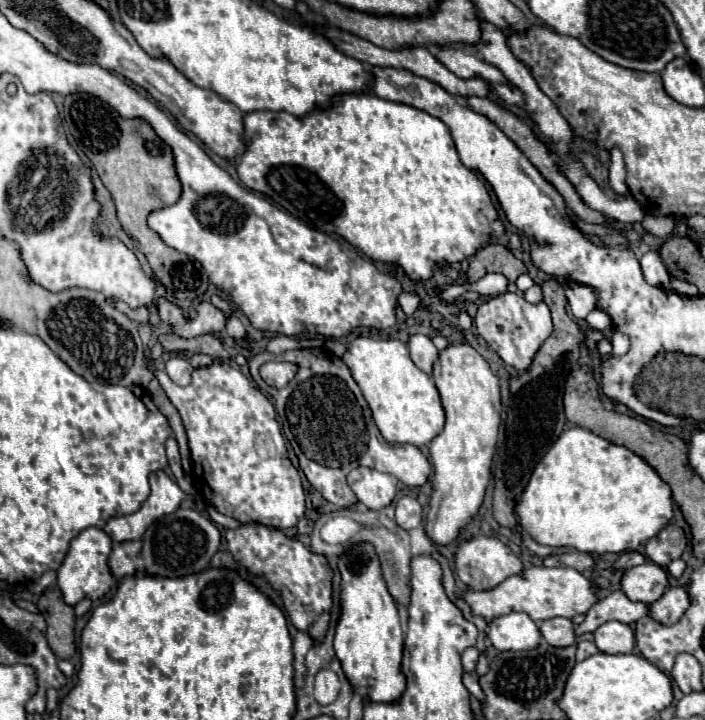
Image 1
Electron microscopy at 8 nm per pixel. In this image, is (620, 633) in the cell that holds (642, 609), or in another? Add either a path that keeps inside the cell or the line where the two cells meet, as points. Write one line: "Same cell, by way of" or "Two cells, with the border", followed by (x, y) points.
Two cells, with the border (593, 633), (596, 630), (598, 630), (598, 628), (602, 626), (602, 624), (611, 621), (624, 622), (624, 624), (634, 626)

